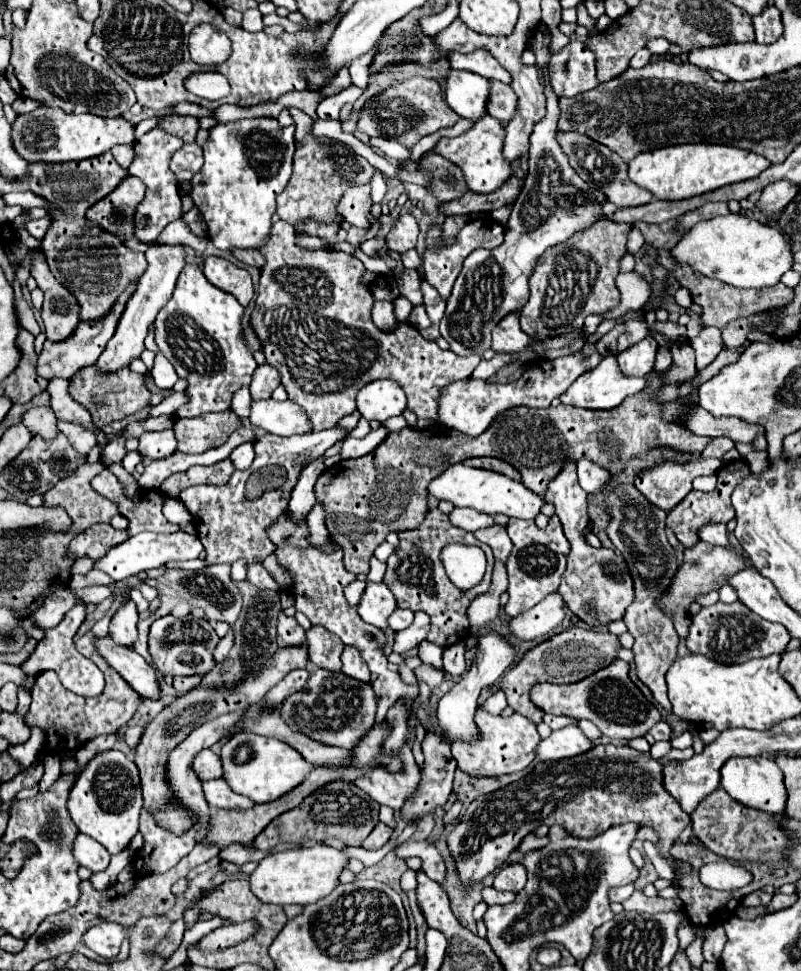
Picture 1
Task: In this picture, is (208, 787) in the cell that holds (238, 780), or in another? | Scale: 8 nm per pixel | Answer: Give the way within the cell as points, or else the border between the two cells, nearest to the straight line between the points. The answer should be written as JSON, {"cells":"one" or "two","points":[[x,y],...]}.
{"cells":"two","points":[[223,777],[233,792],[250,798],[256,805]]}

